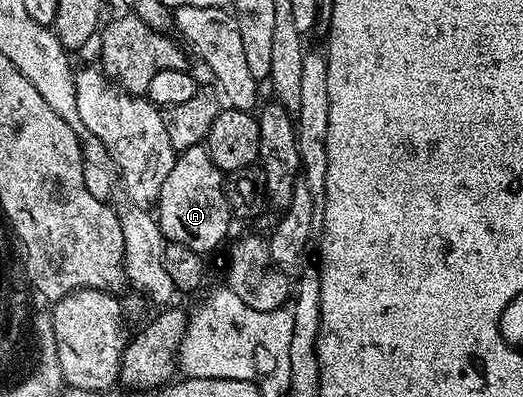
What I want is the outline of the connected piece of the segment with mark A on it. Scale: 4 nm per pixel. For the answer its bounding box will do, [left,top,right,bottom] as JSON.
[154,145,234,256]

